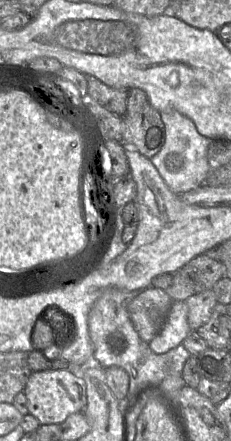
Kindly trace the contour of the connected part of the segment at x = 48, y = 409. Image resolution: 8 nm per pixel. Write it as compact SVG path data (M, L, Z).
M68 369L32 372L23 390L28 410L41 425L62 424L69 415L83 412L87 405L86 384L82 377Z

